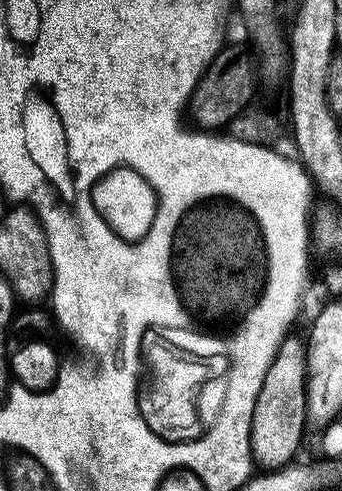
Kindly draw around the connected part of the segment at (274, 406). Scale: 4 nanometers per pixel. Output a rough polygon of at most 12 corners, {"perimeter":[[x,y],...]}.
{"perimeter":[[286,337],[263,377],[249,426],[262,472],[298,458],[305,345]]}

